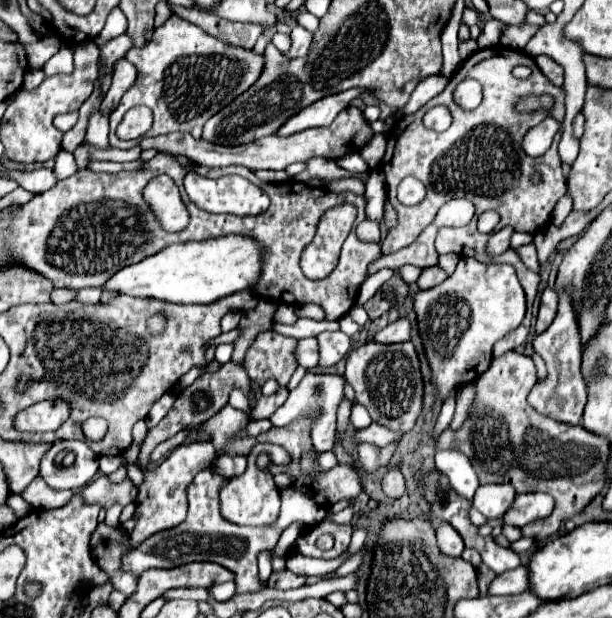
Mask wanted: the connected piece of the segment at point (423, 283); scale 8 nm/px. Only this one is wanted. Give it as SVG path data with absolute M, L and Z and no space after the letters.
M434 265L434 267L422 269L422 273L420 273L420 277L418 277L416 283L418 283L420 289L430 289L430 287L440 285L444 279L446 279L446 271L440 269L438 265Z

